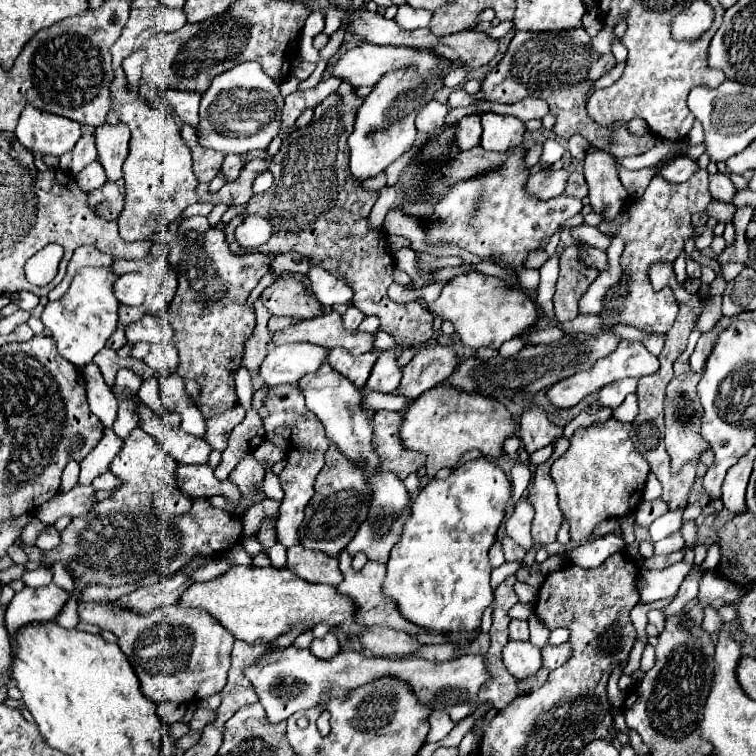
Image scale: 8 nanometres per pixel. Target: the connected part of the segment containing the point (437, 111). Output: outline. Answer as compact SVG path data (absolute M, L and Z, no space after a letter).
M430 101L426 107L420 109L420 113L416 115L416 129L420 133L432 133L436 131L438 127L444 125L444 119L446 119L446 105L438 103L438 101Z

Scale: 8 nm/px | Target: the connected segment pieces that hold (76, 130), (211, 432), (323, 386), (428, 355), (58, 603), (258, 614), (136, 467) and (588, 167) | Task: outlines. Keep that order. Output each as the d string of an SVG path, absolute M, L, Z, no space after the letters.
M28 105L22 111L16 127L18 141L28 151L40 155L62 157L64 153L74 149L80 135L82 135L80 123L60 115L40 111L32 105Z
M234 405L226 411L216 411L214 415L204 415L204 421L206 421L204 439L210 443L212 449L218 449L218 451L226 449L228 433L244 419L244 413L246 411L242 405Z
M324 363L318 371L314 371L314 375L304 375L298 381L298 385L306 399L306 407L326 427L326 437L330 441L334 441L348 459L368 465L366 471L372 473L378 465L378 457L374 455L374 449L370 447L370 441L372 441L370 417L374 411L360 409L360 401L364 399L364 393L360 389L356 389L354 383L350 383L344 375L338 375L338 371L334 371L328 363Z
M426 343L426 347L418 347L414 359L402 369L404 377L398 387L400 395L416 399L446 379L454 371L456 363L456 351L450 345Z
M54 583L40 589L24 587L24 591L14 595L14 599L6 609L4 621L8 633L14 633L18 627L32 621L54 619L66 601L68 601L68 593L56 587Z
M232 567L212 581L192 583L180 595L178 607L204 609L236 639L250 645L268 643L286 633L298 621L312 625L328 621L328 625L340 627L346 635L358 635L364 629L354 623L354 603L346 595L340 595L330 585L306 583L304 579L292 575L292 571L276 567Z
M136 427L110 463L110 471L124 481L122 489L98 503L90 515L72 519L60 533L62 543L46 551L42 563L62 561L70 569L76 585L110 587L136 583L154 573L174 575L198 553L220 555L232 549L242 537L242 523L228 511L210 507L208 499L192 499L186 515L168 517L154 507L152 497L160 490L179 492L173 478L176 464L152 435Z
M590 149L584 161L584 177L590 189L592 211L600 213L604 223L614 221L628 197L618 179L616 159L602 149Z

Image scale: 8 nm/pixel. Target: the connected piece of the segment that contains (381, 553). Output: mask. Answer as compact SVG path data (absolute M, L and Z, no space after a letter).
M372 473L370 475L370 489L372 489L372 503L370 503L370 513L368 519L360 525L356 537L348 543L346 551L354 557L358 551L366 553L368 559L386 563L390 549L394 547L394 543L398 541L400 533L402 533L402 525L410 515L410 509L406 509L406 503L410 499L404 483L394 475L394 473Z

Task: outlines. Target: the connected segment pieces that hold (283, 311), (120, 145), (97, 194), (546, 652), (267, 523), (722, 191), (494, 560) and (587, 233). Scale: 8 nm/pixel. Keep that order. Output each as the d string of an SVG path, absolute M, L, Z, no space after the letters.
M290 271L274 273L278 279L268 285L260 301L272 315L292 317L292 319L312 319L322 315L322 305L314 295L308 293L306 285L290 275Z
M102 125L94 131L96 147L98 147L98 161L102 163L110 181L122 179L122 163L126 159L130 129L120 125Z
M106 181L102 187L88 193L88 205L94 209L96 215L118 221L122 209L124 209L124 187L122 183L110 183Z
M562 643L562 645L546 645L542 647L542 666L546 669L556 669L560 667L562 663L566 663L566 659L570 657L570 645L568 643Z
M266 517L258 529L258 543L264 547L262 553L266 553L274 543L276 543L276 533L274 533L274 519Z
M716 173L716 175L710 175L710 193L712 193L712 197L716 201L732 203L734 201L734 195L736 195L736 187L730 181L728 175Z
M498 540L491 546L488 556L492 568L497 568L505 562L502 545Z
M581 225L571 230L575 241L590 245L600 250L606 251L610 246L612 237L605 235L599 231L597 227Z

